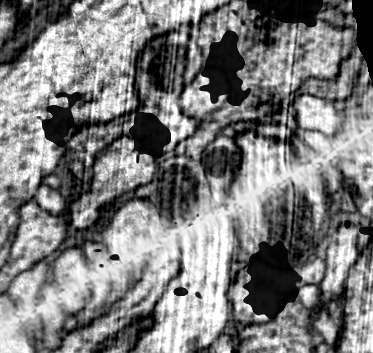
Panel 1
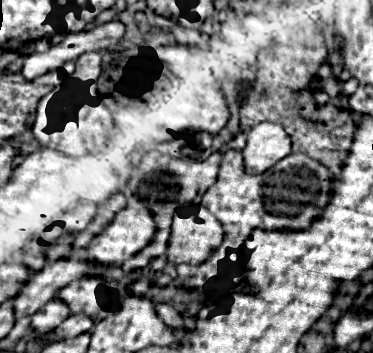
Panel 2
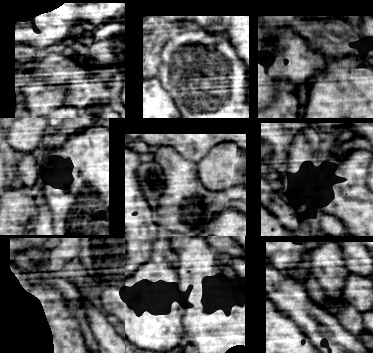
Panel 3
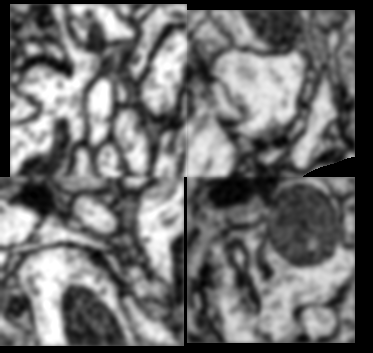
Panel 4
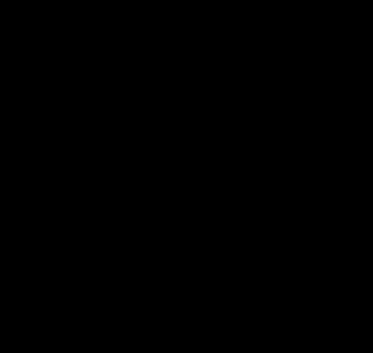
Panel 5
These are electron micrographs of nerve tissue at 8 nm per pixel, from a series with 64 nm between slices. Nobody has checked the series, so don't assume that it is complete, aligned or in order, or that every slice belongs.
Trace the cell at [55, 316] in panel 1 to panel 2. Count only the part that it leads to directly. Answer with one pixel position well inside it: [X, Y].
[73, 325]

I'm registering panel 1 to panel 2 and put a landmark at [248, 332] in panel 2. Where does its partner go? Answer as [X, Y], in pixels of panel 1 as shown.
[25, 117]

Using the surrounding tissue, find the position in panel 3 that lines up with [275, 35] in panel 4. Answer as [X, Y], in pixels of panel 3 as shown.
[124, 266]

